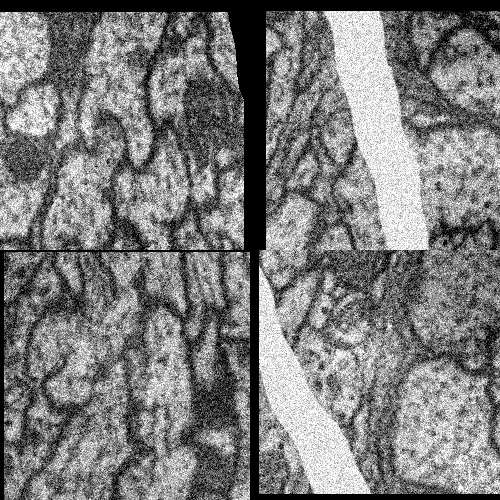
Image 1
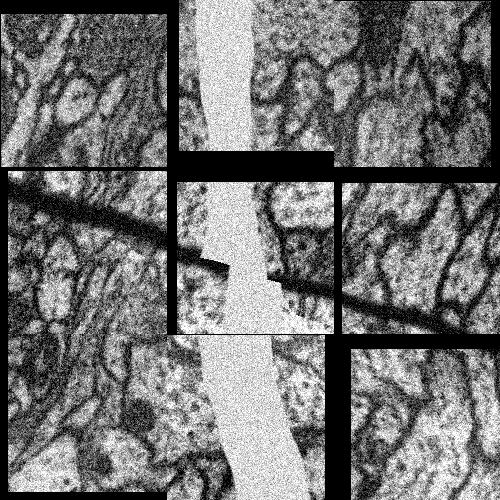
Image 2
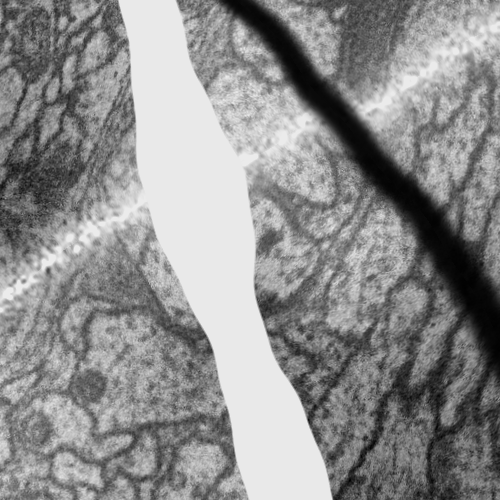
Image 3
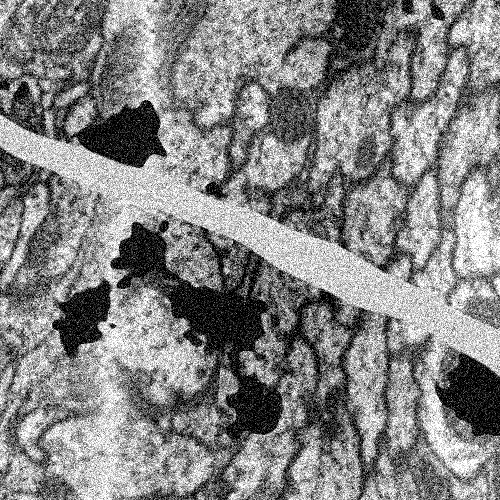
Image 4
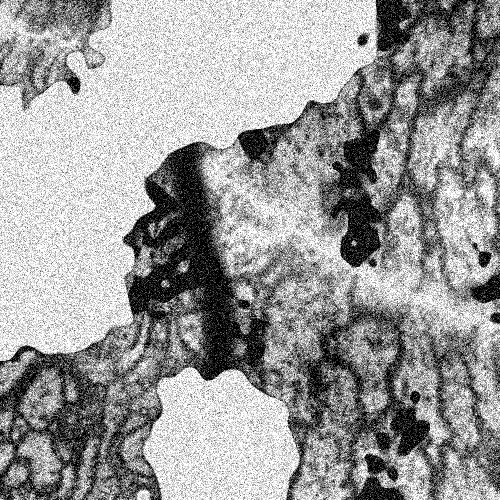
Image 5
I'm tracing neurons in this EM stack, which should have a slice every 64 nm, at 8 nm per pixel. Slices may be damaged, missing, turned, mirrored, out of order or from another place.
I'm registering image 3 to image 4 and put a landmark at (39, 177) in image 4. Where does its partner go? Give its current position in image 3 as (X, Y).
(56, 92)

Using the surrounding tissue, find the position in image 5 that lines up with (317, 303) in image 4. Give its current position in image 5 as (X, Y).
(351, 335)

